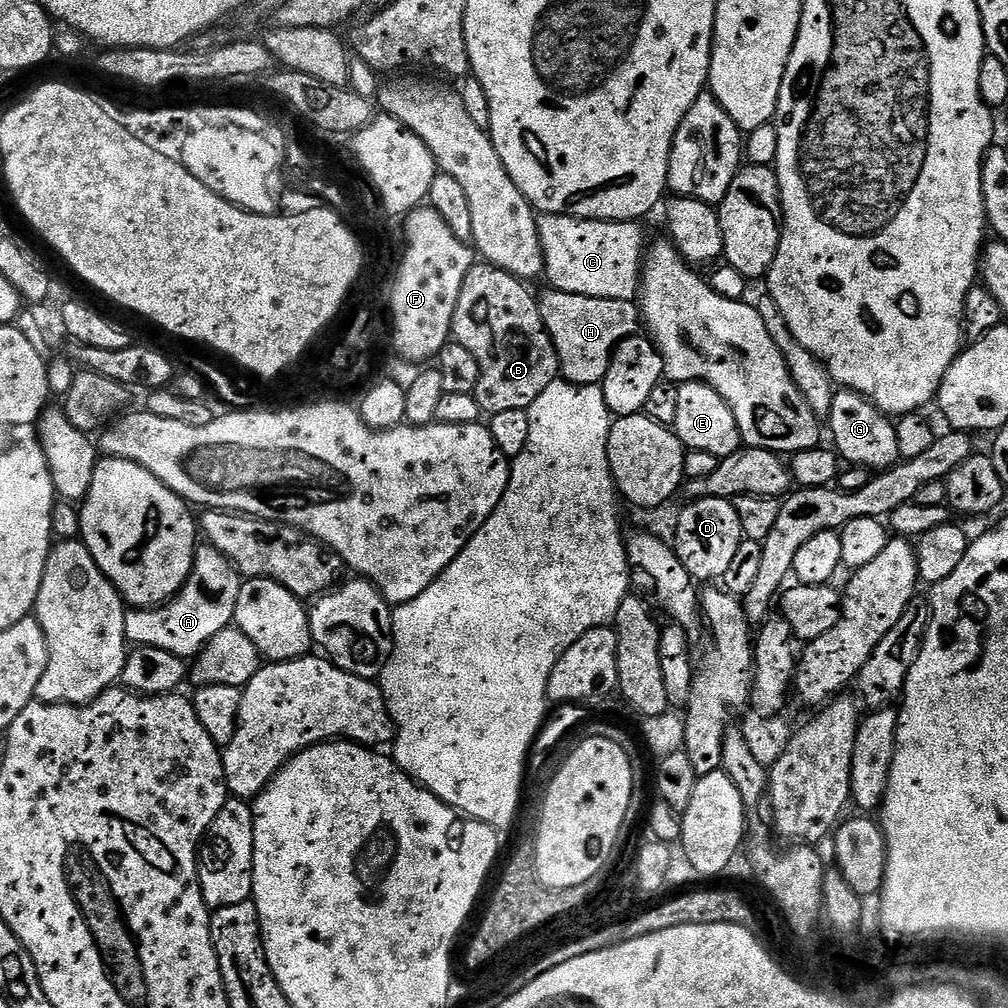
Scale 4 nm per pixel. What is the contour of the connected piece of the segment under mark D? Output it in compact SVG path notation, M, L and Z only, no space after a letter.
M705 496L701 500L692 500L676 520L676 553L682 566L686 566L692 579L697 582L716 582L723 578L726 570L730 570L730 562L734 554L738 554L738 546L743 540L742 522L738 522L732 500Z

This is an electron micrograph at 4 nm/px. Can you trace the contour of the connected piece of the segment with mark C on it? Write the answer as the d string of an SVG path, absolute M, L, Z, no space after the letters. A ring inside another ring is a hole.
M544 214L537 219L540 245L544 251L546 280L553 289L566 294L585 295L588 298L637 299L642 279L642 261L646 255L644 232L639 223L631 220L580 220L577 216Z

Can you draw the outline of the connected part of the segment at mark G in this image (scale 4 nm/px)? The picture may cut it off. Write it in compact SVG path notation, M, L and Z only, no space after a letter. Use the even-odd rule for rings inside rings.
M847 390L837 391L833 395L832 409L826 418L826 428L827 424L832 431L832 440L836 443L835 451L845 461L848 459L849 465L869 468L873 473L879 474L901 463L895 423L862 394Z

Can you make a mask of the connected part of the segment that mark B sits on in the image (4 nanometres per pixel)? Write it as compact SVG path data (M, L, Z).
M476 262L462 282L462 294L458 294L458 306L454 310L452 336L454 340L473 354L480 367L480 381L474 393L481 413L502 414L502 410L527 409L560 375L559 356L554 342L543 324L537 297L525 281L519 280L487 262Z

